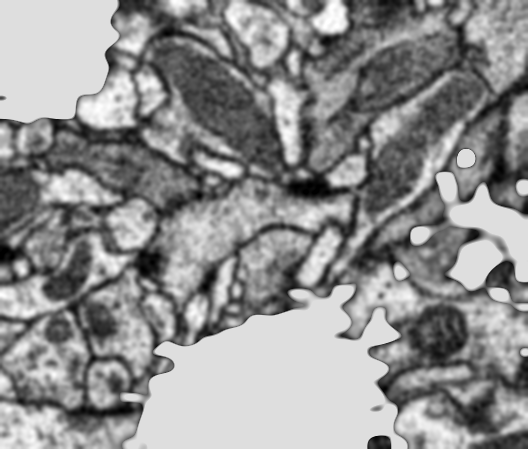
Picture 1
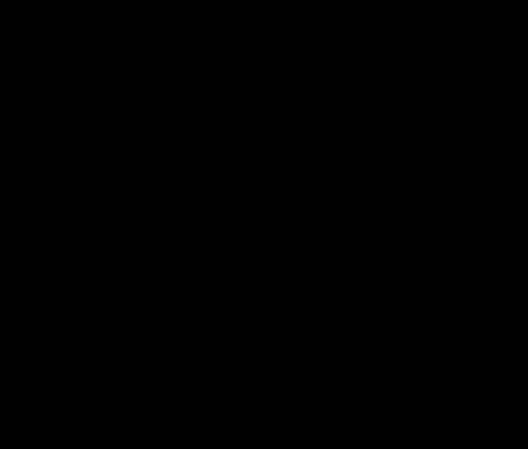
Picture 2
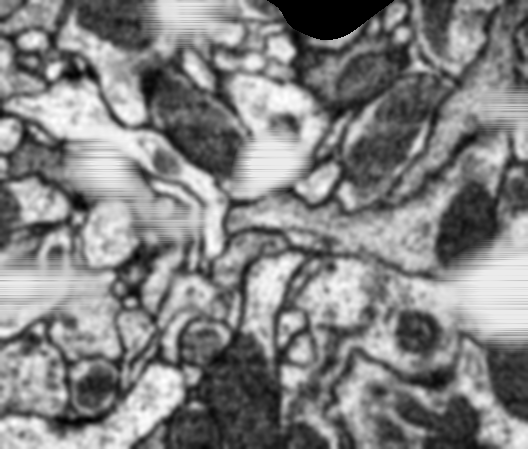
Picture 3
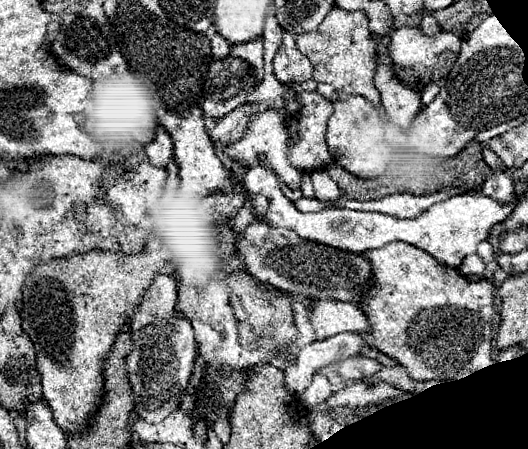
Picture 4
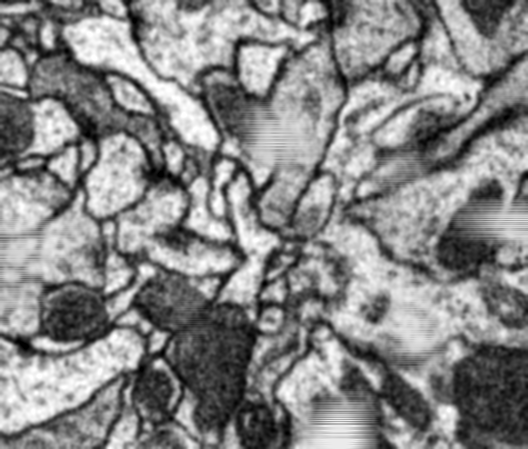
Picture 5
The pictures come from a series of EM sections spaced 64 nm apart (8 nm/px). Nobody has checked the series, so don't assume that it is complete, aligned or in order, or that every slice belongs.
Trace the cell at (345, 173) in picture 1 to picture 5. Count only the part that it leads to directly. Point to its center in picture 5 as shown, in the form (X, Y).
(314, 207)

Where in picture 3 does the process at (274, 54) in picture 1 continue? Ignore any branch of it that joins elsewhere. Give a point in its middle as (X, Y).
(225, 34)

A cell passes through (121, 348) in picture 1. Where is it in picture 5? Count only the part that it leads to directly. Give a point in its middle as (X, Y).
(71, 250)

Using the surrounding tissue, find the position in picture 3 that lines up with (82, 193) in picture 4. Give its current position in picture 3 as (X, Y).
(380, 314)

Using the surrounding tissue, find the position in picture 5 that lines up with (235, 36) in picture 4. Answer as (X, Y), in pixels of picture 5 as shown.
(142, 333)

